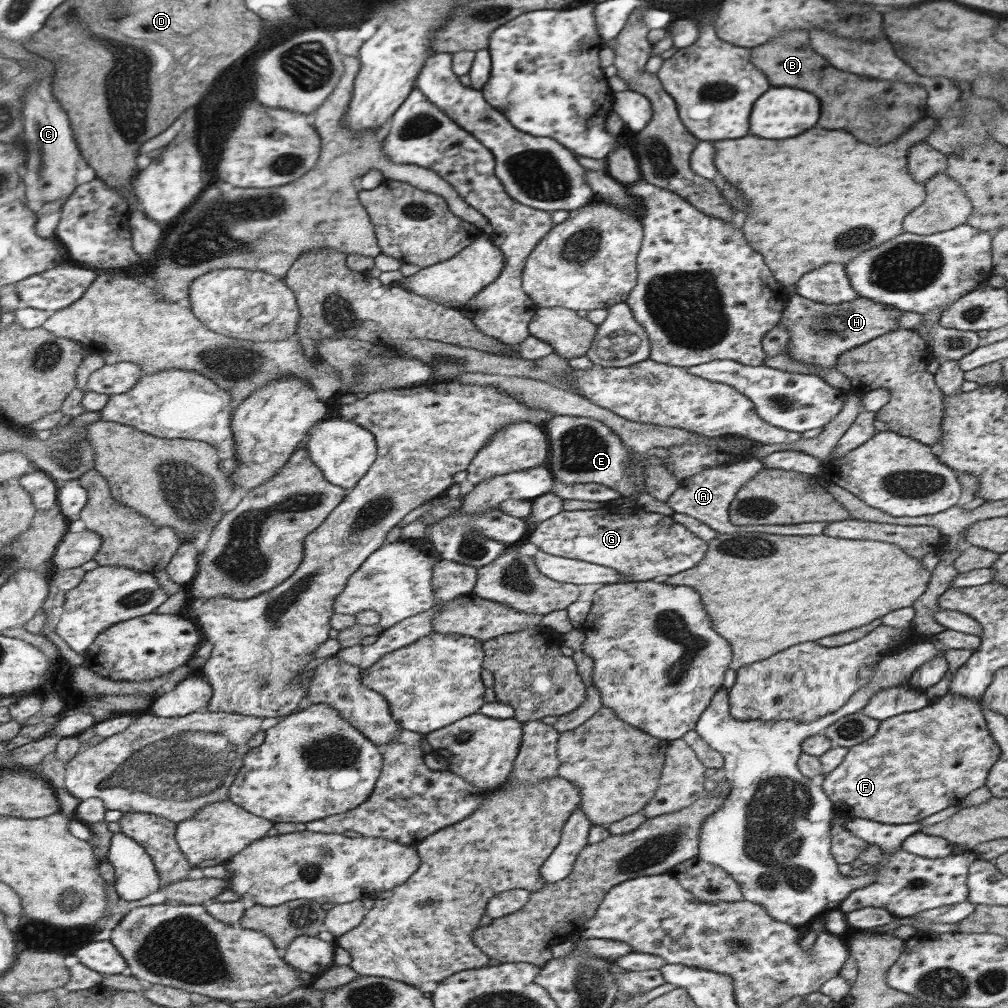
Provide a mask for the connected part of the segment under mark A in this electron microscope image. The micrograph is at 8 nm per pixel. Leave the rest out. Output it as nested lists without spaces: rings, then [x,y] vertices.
[[[750,456],[737,459],[736,462],[725,466],[704,468],[701,472],[678,482],[678,487],[670,494],[665,501],[673,512],[687,514],[697,520],[707,524],[715,533],[731,534],[738,526],[731,524],[728,519],[728,508],[735,493],[760,470],[764,469],[764,464],[759,459]]]

